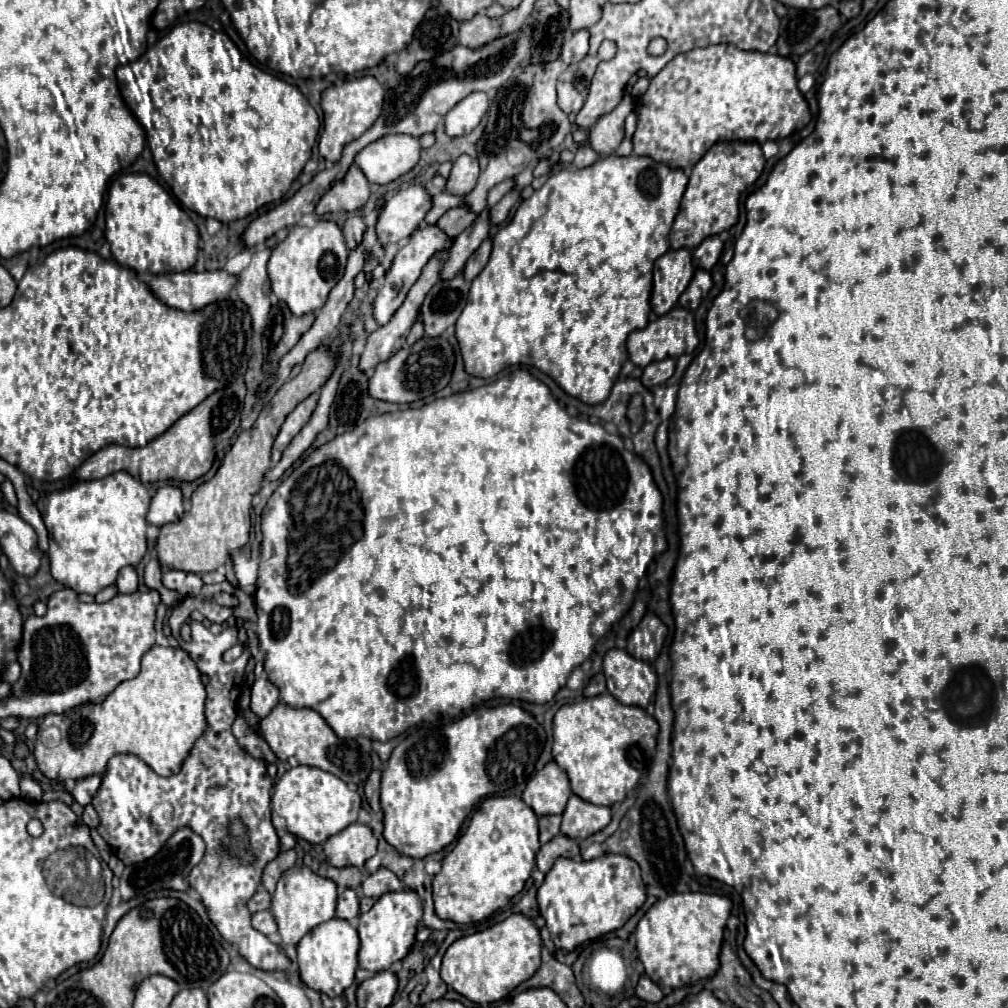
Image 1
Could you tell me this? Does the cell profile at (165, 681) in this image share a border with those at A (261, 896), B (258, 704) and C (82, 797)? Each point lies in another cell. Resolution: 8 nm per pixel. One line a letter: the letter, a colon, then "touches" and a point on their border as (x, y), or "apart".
A: apart
B: apart
C: touches (87, 777)

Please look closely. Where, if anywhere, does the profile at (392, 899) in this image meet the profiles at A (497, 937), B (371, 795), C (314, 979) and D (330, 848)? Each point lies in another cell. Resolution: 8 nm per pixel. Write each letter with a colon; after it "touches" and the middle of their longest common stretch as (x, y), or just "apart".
A: apart
B: apart
C: touches (359, 944)
D: apart

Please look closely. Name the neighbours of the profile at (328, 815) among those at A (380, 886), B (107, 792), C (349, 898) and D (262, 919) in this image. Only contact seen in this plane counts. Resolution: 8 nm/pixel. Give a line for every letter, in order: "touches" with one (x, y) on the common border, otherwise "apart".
A: apart
B: touches (271, 797)
C: apart
D: apart

